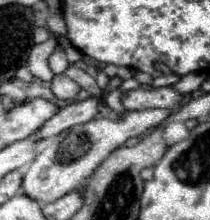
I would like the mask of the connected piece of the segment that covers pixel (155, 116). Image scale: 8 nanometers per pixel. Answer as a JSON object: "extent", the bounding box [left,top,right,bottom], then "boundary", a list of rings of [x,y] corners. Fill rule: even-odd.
{"extent":[22,109,172,203],"boundary":[[[144,109],[144,111],[128,111],[126,115],[120,115],[118,119],[92,119],[88,123],[70,127],[68,131],[62,131],[60,135],[54,135],[52,139],[44,141],[40,147],[40,153],[32,161],[28,173],[22,181],[22,193],[28,195],[34,201],[40,203],[52,203],[66,193],[78,189],[88,175],[118,147],[122,147],[130,137],[140,137],[148,129],[158,127],[164,119],[172,115],[170,109]]]}

